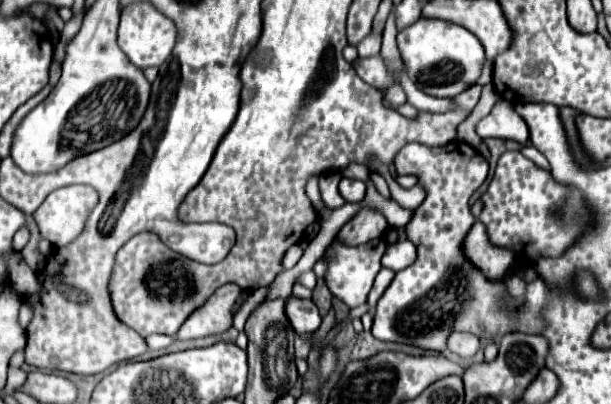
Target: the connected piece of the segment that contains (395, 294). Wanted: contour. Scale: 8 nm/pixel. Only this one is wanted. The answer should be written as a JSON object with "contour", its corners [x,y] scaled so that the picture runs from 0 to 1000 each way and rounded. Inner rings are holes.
{"contour":[[[740,349],[717,369],[704,369],[687,354],[664,354],[645,389],[645,413],[651,433],[681,433],[684,458],[691,458],[697,473],[697,493],[678,517],[674,542],[664,557],[664,587],[681,606],[684,641],[678,646],[678,656],[651,671],[642,700],[635,705],[635,715],[628,720],[628,730],[619,740],[609,829],[622,844],[648,844],[648,849],[668,849],[704,869],[727,869],[730,829],[736,829],[736,819],[766,819],[782,834],[795,834],[802,844],[835,819],[854,819],[871,829],[884,824],[890,814],[890,790],[884,770],[887,755],[894,755],[897,745],[897,715],[890,696],[881,686],[877,696],[864,700],[861,740],[845,745],[831,730],[828,705],[805,705],[795,686],[789,686],[789,676],[776,656],[769,656],[769,646],[763,646],[756,626],[756,592],[773,562],[773,552],[779,547],[769,532],[766,498],[773,478],[795,448],[799,399],[789,394],[789,384],[776,374],[776,364],[769,364],[766,354],[759,354],[759,374],[756,374],[756,354],[750,359],[750,349]],[[818,735],[825,735],[831,755],[822,750]]]}

